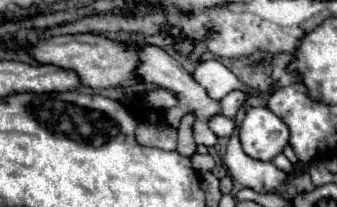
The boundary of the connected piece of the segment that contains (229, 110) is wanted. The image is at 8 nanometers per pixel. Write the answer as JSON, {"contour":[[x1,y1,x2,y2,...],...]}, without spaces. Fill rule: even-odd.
{"contour":[[232,90,230,94,226,94,222,100,220,100,220,106,222,106,222,116,226,118,236,118,236,112,242,108,246,100,246,94,242,90]]}

